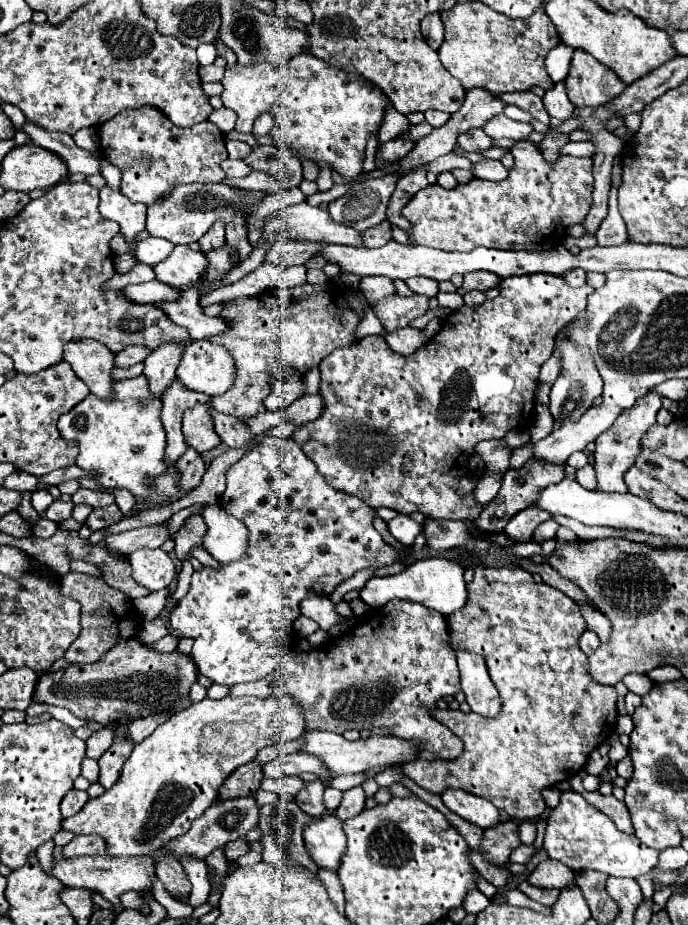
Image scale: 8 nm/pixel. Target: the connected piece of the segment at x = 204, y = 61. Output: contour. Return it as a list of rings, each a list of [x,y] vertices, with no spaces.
[[[205,43],[197,47],[197,55],[199,55],[201,65],[213,65],[213,61],[217,59],[217,49],[213,43]]]

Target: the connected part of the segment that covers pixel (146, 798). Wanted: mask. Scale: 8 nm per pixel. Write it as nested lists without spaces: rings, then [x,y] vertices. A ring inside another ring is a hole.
[[[283,693],[283,695],[279,695],[279,697],[271,697],[271,699],[261,699],[261,697],[231,697],[231,695],[227,695],[227,697],[223,697],[223,699],[209,699],[209,697],[205,697],[203,701],[191,705],[191,707],[187,707],[185,711],[181,711],[181,713],[173,715],[171,719],[167,719],[167,721],[165,721],[163,725],[159,725],[145,741],[137,743],[135,749],[133,749],[133,753],[131,753],[131,757],[129,757],[127,763],[123,765],[123,773],[121,773],[119,781],[117,781],[111,789],[107,789],[101,797],[89,799],[87,805],[85,805],[77,815],[65,819],[65,821],[63,821],[63,829],[71,831],[71,833],[75,833],[75,835],[91,835],[91,833],[101,835],[101,837],[107,841],[107,855],[113,855],[113,857],[119,857],[119,855],[151,855],[151,853],[155,853],[157,849],[161,849],[169,839],[175,839],[175,837],[187,833],[189,825],[191,825],[197,817],[201,817],[203,809],[207,809],[207,807],[217,799],[219,787],[223,785],[223,781],[225,781],[237,767],[241,767],[241,765],[245,765],[245,763],[251,763],[251,761],[255,759],[255,755],[257,755],[263,747],[269,747],[269,745],[273,745],[275,741],[293,741],[293,739],[297,739],[305,729],[307,729],[307,725],[305,725],[305,721],[303,721],[301,707],[299,707],[299,703],[297,703],[291,695],[287,695],[287,693]]]

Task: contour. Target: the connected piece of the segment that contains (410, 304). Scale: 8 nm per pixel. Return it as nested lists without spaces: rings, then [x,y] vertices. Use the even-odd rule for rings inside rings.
[[[391,295],[379,301],[373,309],[379,315],[385,331],[395,331],[407,327],[419,315],[425,315],[429,311],[429,299],[423,295],[413,295],[413,297]]]

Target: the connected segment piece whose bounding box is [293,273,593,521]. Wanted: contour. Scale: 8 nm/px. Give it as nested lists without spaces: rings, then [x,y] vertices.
[[[549,273],[507,277],[501,279],[495,299],[479,307],[463,305],[435,337],[409,357],[393,353],[383,335],[363,337],[355,345],[335,349],[319,363],[319,393],[327,401],[327,409],[319,421],[301,425],[293,439],[331,487],[359,497],[371,509],[387,507],[397,513],[419,511],[432,519],[475,521],[483,505],[475,501],[473,493],[459,493],[459,481],[470,473],[467,460],[475,455],[479,441],[501,439],[507,431],[529,423],[539,369],[553,353],[557,331],[585,309],[589,293],[593,287],[573,289]]]

